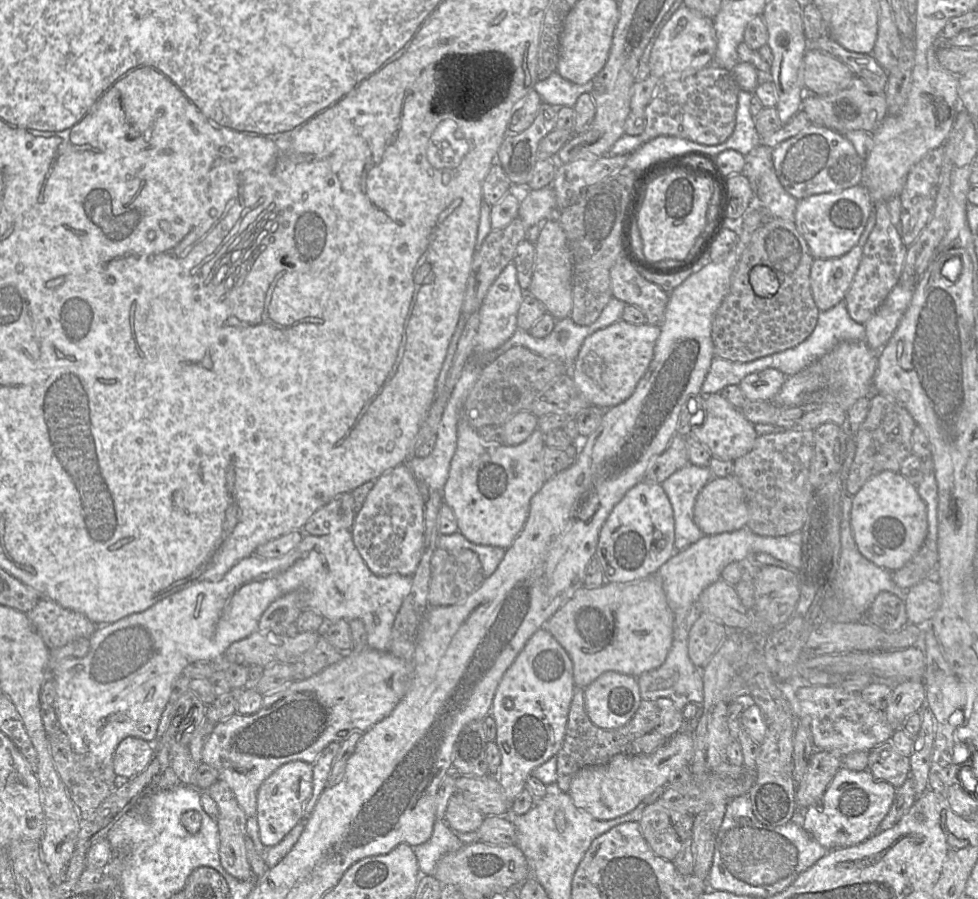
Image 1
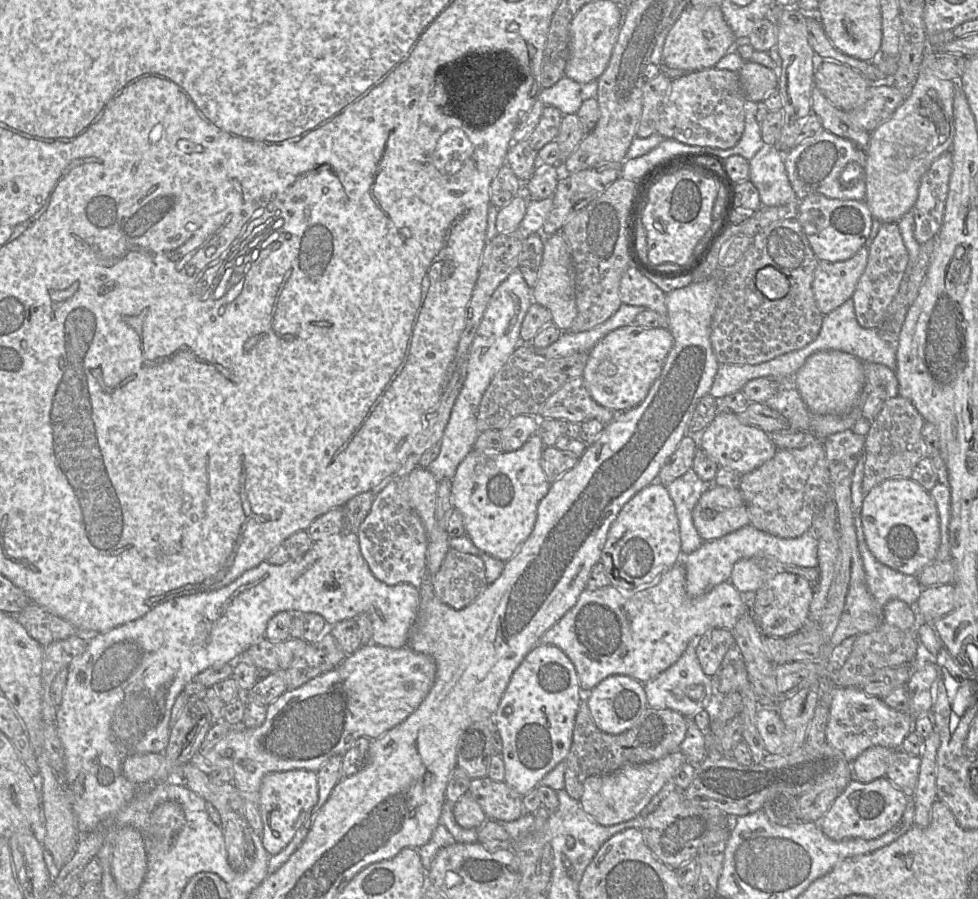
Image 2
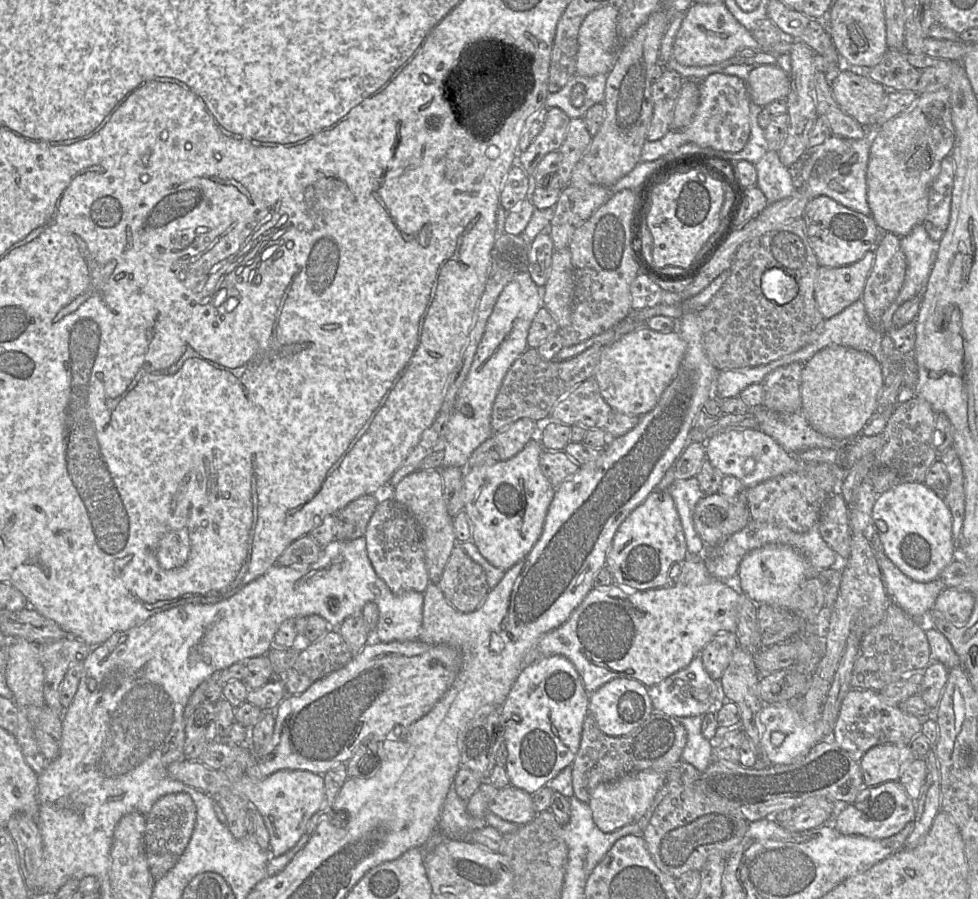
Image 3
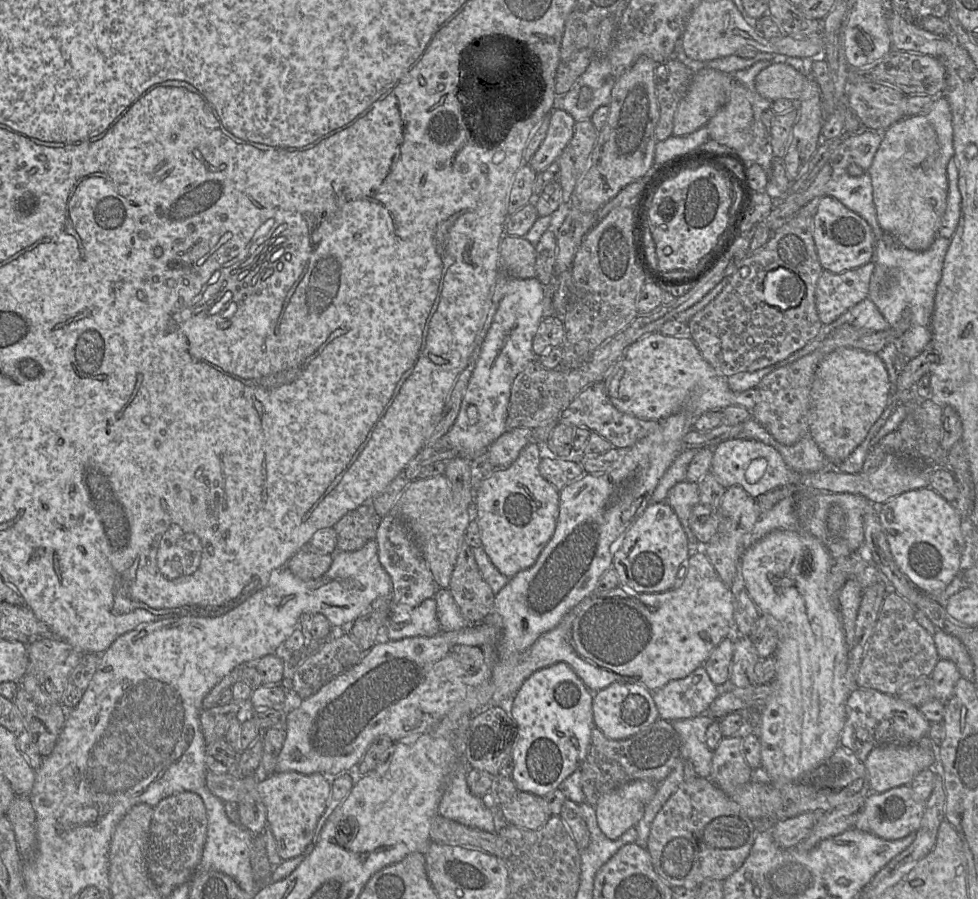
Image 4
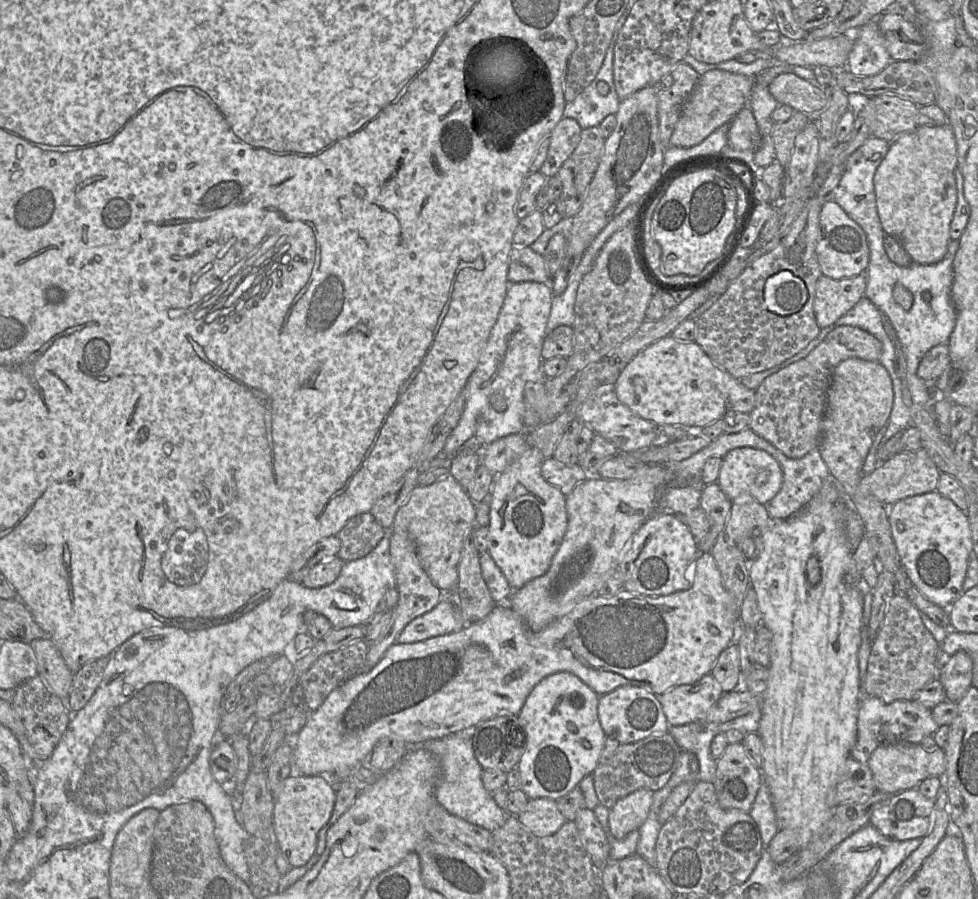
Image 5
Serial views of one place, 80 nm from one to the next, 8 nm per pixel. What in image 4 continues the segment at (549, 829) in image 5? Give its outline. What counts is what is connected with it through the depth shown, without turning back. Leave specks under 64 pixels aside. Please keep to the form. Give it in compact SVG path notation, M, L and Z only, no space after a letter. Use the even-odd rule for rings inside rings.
M523 791L508 802L499 802L499 808L508 824L531 830L541 828L551 817L543 797Z

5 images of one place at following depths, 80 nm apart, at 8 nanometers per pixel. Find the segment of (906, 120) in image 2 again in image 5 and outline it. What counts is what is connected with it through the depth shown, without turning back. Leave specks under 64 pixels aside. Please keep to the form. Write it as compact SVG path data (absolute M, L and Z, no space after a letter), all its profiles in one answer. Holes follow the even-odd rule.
M949 124L944 126L921 125L918 126L915 130L909 133L905 133L896 138L894 141L890 142L890 148L887 154L884 158L882 158L881 163L875 172L873 182L876 197L876 205L883 231L885 232L885 234L888 234L896 238L902 244L903 248L907 251L907 253L911 256L915 263L923 265L935 264L940 262L947 254L948 244L951 240L950 224L957 204L957 186L955 178L955 171L957 168L957 145L952 127Z

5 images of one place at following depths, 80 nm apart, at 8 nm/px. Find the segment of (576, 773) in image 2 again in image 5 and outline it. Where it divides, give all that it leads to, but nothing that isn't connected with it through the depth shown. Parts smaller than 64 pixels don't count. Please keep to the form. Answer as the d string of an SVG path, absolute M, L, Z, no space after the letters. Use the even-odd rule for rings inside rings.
M669 731L653 733L630 744L606 737L596 767L590 774L599 804L611 808L619 799L638 789L652 792L661 789L678 767L680 751Z

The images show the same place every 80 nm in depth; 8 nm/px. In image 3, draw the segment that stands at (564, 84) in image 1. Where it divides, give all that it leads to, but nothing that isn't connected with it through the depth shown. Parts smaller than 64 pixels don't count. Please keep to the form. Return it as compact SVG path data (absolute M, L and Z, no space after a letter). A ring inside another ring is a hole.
M598 74L592 77L574 75L558 92L547 95L545 106L560 108L570 119L583 118L588 108L594 104L603 103L606 80L607 74Z

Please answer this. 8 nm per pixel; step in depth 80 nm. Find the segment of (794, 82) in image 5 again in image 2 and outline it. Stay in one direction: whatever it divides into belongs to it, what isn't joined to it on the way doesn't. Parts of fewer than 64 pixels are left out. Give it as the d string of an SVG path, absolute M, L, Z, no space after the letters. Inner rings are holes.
M747 61L739 70L738 76L747 99L755 103L763 102L772 91L778 89L778 76L776 72L759 63Z

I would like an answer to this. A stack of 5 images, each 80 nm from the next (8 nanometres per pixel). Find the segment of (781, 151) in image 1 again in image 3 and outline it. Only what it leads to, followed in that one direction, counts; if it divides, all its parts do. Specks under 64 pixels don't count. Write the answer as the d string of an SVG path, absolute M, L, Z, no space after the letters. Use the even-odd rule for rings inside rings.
M868 127L867 135L862 139L831 135L822 144L809 147L789 168L796 190L804 192L810 198L828 196L847 208L872 216L867 198L867 165L873 133L878 127ZM844 164L850 165L848 174L840 172Z

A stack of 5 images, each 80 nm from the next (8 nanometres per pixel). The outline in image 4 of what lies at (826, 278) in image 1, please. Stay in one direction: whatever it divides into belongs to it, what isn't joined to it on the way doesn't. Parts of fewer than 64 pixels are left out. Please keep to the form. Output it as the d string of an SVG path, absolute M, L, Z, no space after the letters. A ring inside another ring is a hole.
M872 260L857 268L833 273L822 270L815 289L815 303L822 324L829 324L868 297L874 270Z

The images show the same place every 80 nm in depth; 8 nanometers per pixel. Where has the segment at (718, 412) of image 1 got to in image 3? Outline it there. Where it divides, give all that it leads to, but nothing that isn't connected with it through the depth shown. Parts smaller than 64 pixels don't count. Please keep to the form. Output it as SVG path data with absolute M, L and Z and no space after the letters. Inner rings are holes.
M737 429L719 433L706 441L707 459L723 476L738 478L746 488L766 480L796 473L807 463L787 453L772 437L757 429Z

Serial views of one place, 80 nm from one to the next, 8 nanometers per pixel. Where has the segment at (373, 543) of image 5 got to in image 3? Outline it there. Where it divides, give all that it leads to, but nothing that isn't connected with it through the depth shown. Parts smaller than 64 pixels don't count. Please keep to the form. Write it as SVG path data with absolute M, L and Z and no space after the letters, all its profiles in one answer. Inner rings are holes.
M364 495L336 513L335 539L346 542L364 537L379 500L380 495Z

